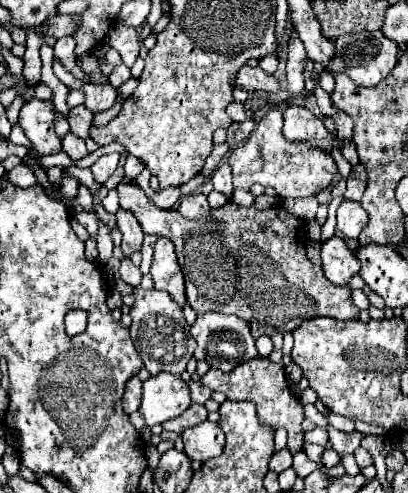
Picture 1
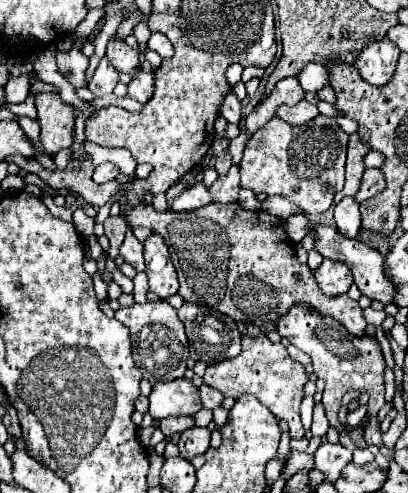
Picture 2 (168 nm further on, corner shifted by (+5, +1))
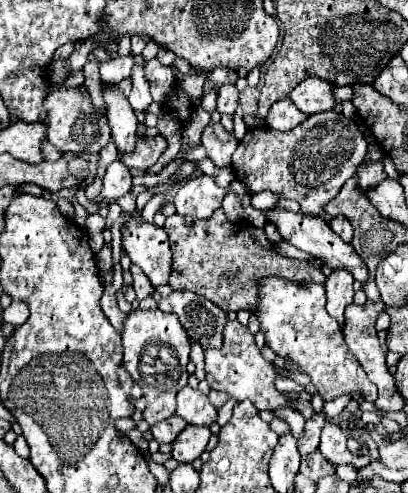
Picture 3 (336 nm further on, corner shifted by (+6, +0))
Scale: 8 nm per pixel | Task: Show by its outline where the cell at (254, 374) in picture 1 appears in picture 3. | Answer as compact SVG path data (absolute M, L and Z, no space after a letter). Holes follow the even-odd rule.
M227 322L223 336L225 336L225 342L223 342L221 350L205 350L205 372L207 372L209 386L213 390L227 392L229 398L235 398L239 402L247 398L257 408L269 408L269 410L291 408L291 410L297 410L295 408L297 400L283 396L275 388L275 380L281 376L281 372L273 362L267 362L261 356L261 350L255 344L255 336L239 322Z

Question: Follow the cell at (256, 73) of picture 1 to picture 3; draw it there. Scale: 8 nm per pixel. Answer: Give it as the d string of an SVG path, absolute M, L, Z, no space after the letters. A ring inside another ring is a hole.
M305 78L291 90L289 98L305 114L333 110L335 98L331 94L331 86L333 86L331 82L325 82L321 78Z

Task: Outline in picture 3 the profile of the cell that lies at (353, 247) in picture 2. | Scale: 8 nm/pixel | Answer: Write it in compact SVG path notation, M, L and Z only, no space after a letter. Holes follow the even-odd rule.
M271 208L271 210L267 210L267 220L273 222L279 228L279 234L283 236L283 240L287 240L289 244L297 246L299 250L303 250L303 252L319 258L331 270L345 268L361 284L365 284L369 280L369 270L367 270L365 262L361 260L361 256L353 250L351 244L347 244L341 238L337 238L337 234L329 228L329 224L321 216L309 216L309 214L301 214L301 212L293 214L293 212L287 212L287 210L273 210Z

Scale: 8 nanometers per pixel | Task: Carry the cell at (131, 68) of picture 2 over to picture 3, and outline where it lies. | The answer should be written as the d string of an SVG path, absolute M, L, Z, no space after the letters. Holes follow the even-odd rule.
M141 54L133 56L133 70L131 70L131 80L133 80L133 90L129 96L129 104L133 110L145 112L145 108L153 102L151 92L149 92L149 82L145 78L145 58Z

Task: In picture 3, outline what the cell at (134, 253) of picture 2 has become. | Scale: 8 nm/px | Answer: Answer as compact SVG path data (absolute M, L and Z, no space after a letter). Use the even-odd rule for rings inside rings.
M131 264L129 270L131 270L131 274L133 274L133 290L135 290L135 294L137 294L137 300L143 300L145 296L149 296L149 294L155 292L155 288L153 288L151 282L149 282L149 278L143 274L143 270L141 270L139 266Z

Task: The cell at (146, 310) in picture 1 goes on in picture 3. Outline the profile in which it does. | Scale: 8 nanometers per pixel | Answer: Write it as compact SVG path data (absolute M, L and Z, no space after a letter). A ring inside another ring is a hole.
M159 308L155 310L133 310L127 314L123 322L123 366L133 376L135 382L143 388L143 396L147 400L145 420L149 426L165 420L173 414L173 398L175 392L187 384L187 362L189 362L189 338L179 324L175 314L167 314Z

